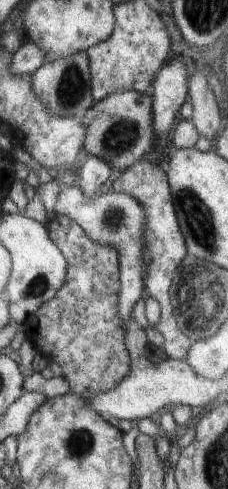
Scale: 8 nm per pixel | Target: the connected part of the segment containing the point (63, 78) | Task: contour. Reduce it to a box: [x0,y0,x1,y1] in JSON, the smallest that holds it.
[32,52,94,119]

